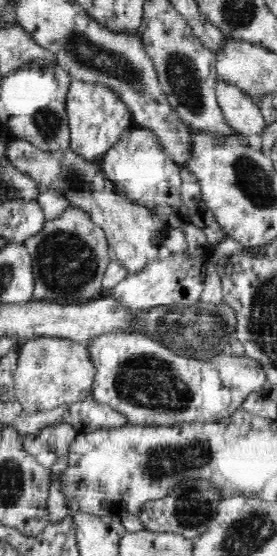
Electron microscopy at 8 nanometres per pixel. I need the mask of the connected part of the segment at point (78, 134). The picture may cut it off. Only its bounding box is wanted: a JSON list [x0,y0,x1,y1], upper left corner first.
[66,81,135,161]

